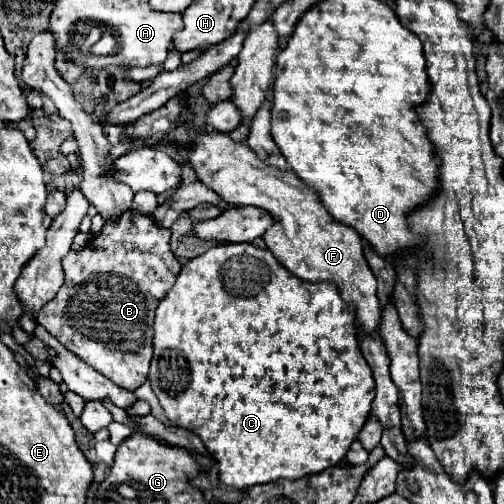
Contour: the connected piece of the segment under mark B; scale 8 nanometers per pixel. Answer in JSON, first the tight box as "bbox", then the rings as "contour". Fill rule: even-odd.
{"bbox":[36,210,180,390],"contour":[[[134,210],[126,212],[124,216],[120,216],[118,220],[110,222],[110,224],[106,222],[106,226],[102,228],[102,232],[100,232],[94,240],[90,240],[90,242],[86,244],[86,248],[82,248],[82,250],[78,250],[78,252],[72,252],[72,250],[70,250],[68,256],[62,260],[64,274],[66,274],[64,286],[58,290],[58,294],[54,296],[54,300],[50,300],[48,304],[42,306],[42,310],[40,310],[38,316],[36,316],[38,324],[42,324],[64,348],[68,348],[70,352],[74,352],[80,360],[84,360],[84,362],[90,364],[94,370],[98,370],[98,372],[104,374],[106,378],[114,380],[114,384],[118,384],[120,388],[126,388],[126,390],[136,390],[136,388],[140,388],[140,386],[148,380],[148,366],[150,366],[150,360],[152,360],[152,346],[154,346],[154,344],[152,344],[152,334],[154,334],[154,330],[152,330],[152,324],[154,324],[154,310],[156,310],[158,302],[168,294],[168,290],[174,286],[176,272],[180,272],[180,262],[178,262],[178,258],[170,252],[170,244],[168,244],[168,242],[170,242],[170,230],[158,228],[150,216],[140,214],[140,212],[134,212]]]}

